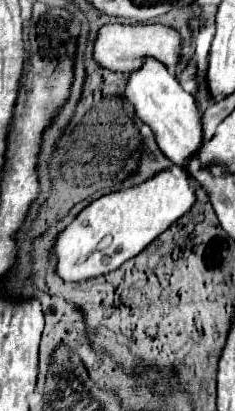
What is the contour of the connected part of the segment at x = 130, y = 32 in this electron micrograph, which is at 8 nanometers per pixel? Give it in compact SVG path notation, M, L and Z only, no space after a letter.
M104 25L94 45L98 65L116 73L134 73L144 65L144 59L154 57L166 67L176 67L182 55L182 37L168 25Z

